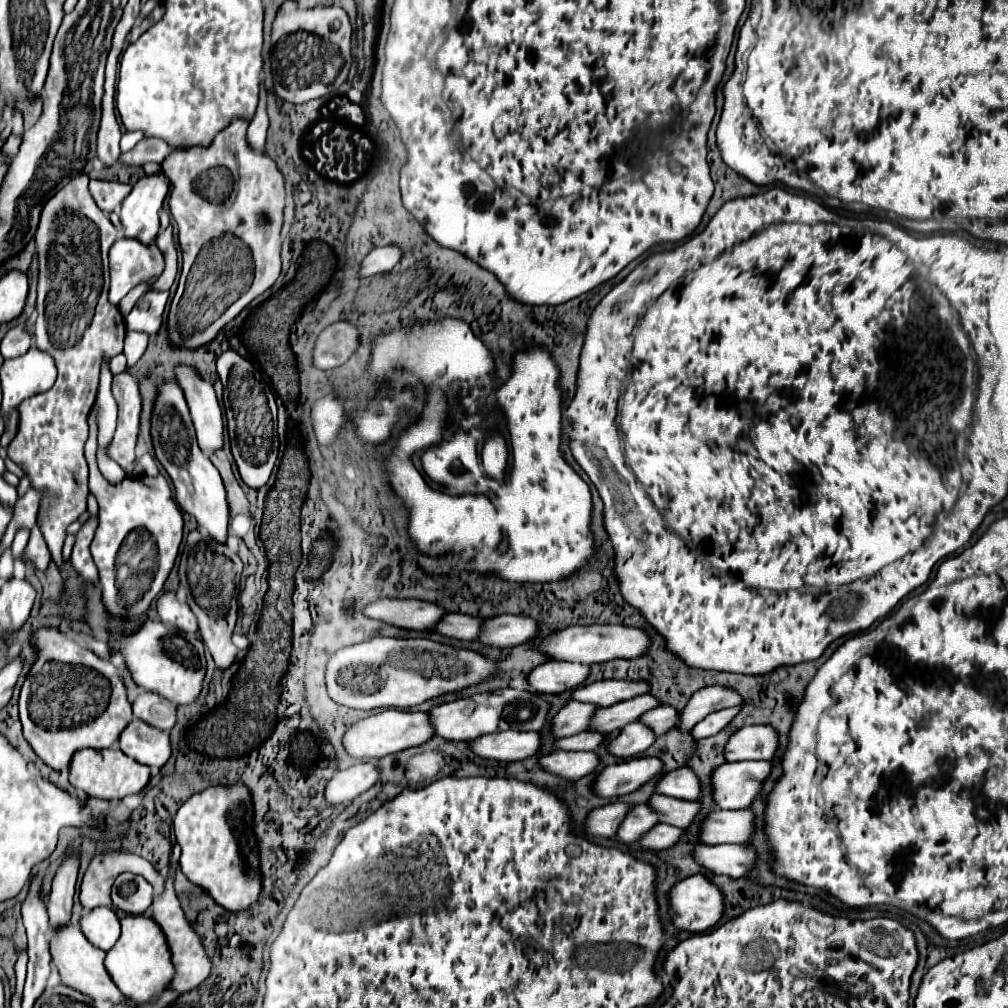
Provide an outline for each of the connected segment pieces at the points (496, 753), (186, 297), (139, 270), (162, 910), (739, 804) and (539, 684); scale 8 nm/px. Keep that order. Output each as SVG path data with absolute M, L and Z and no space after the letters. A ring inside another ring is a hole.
M507 730L491 736L477 738L475 742L469 742L473 752L487 760L525 760L539 752L543 738L539 732L519 732L519 730Z
M235 118L231 124L227 124L227 128L223 128L209 146L193 146L191 150L177 150L175 154L167 156L167 162L163 162L163 170L165 174L171 178L171 196L169 196L169 212L173 216L173 222L179 226L179 244L183 250L183 276L187 282L187 274L191 270L191 266L195 264L199 252L203 250L205 244L209 244L213 238L219 238L223 234L233 234L235 238L243 240L245 246L249 246L251 250L251 262L245 262L245 266L235 266L235 268L223 268L223 276L221 276L221 292L187 292L181 290L175 294L175 302L171 304L171 312L167 318L167 334L169 334L169 344L175 348L185 348L185 350L199 350L201 346L211 344L217 334L223 332L223 328L235 320L257 296L261 296L263 292L267 292L275 280L281 274L281 242L279 242L279 232L281 232L281 224L283 224L283 206L285 206L285 178L279 172L277 164L267 156L267 154L257 154L249 142L247 142L247 126L249 122L245 122L243 118ZM215 166L225 166L227 170L231 170L233 175L233 191L231 196L223 202L223 204L213 204L205 198L201 198L195 190L195 180L207 172L209 168Z
M121 238L109 250L109 266L109 302L117 306L121 298L137 284L161 276L165 270L165 258L155 244L141 244L139 240Z
M171 872L167 874L167 890L155 898L153 902L153 910L155 910L155 922L161 926L161 930L165 932L167 936L167 942L171 946L171 952L173 952L173 962L175 962L175 978L171 982L171 990L179 990L179 992L189 992L189 990L195 990L209 974L211 974L211 958L203 946L203 940L199 936L199 932L191 926L191 922L187 920L177 896L175 896L175 890L173 890L173 878L171 878Z
M727 762L713 774L713 798L721 810L749 808L761 796L763 784L777 776L773 762Z
M545 662L529 674L529 688L541 694L561 694L581 686L591 674L591 668L577 662Z

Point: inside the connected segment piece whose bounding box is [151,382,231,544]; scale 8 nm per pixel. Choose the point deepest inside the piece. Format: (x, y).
(199, 489)

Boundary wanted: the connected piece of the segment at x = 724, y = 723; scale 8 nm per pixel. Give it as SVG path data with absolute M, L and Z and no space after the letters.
M733 706L733 708L725 708L725 710L719 710L719 712L713 712L713 714L709 714L707 718L703 718L703 720L691 730L691 734L695 734L697 740L715 736L715 734L719 734L723 728L727 728L739 712L741 712L741 706Z

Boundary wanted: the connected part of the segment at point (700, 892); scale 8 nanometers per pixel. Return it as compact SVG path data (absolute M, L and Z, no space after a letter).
M695 874L671 890L671 908L679 930L705 932L723 918L725 896L707 876Z

